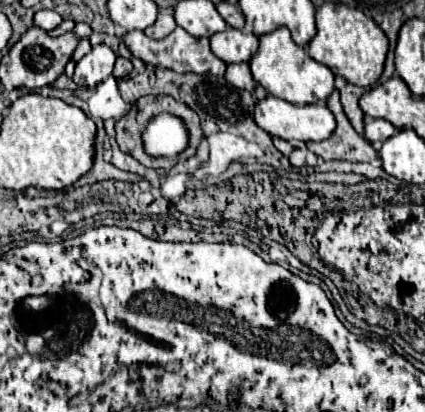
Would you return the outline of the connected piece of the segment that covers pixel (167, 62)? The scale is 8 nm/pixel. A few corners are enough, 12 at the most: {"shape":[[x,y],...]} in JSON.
{"shape":[[176,28],[162,40],[120,36],[134,58],[156,68],[222,76],[208,38]]}

